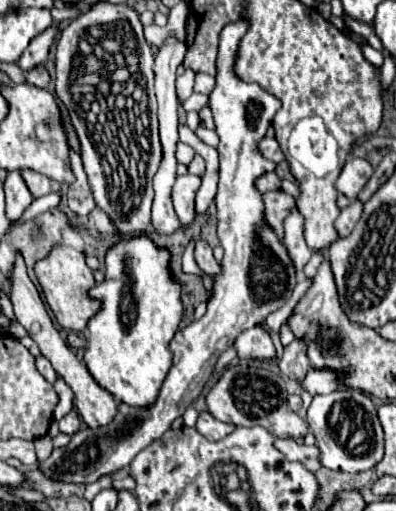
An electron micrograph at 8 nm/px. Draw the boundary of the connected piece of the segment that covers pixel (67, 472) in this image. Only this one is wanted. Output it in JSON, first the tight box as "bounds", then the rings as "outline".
{"bounds":[39,21,297,483],"outline":[[[237,21],[237,23],[229,23],[223,31],[221,31],[221,43],[219,43],[219,57],[217,57],[217,85],[213,89],[213,93],[209,95],[209,107],[213,111],[215,117],[215,131],[219,135],[219,189],[217,189],[217,233],[219,233],[219,241],[225,249],[225,257],[221,261],[223,273],[217,275],[213,279],[213,297],[207,303],[207,313],[199,319],[193,321],[191,325],[187,325],[185,329],[179,329],[175,333],[175,337],[169,343],[169,351],[173,353],[173,365],[161,385],[161,391],[155,399],[153,405],[149,407],[131,407],[127,403],[119,403],[117,405],[117,415],[113,417],[113,421],[105,427],[83,427],[79,429],[71,441],[65,447],[57,447],[53,449],[51,457],[45,461],[39,461],[39,469],[45,477],[53,479],[53,481],[63,481],[63,483],[93,483],[103,475],[111,475],[115,471],[127,469],[129,463],[133,461],[133,457],[143,451],[145,447],[149,447],[153,441],[157,441],[169,427],[171,423],[183,415],[183,411],[199,397],[203,385],[207,383],[209,375],[213,373],[215,361],[221,355],[221,351],[225,349],[225,345],[221,345],[223,337],[227,337],[227,347],[231,347],[235,343],[235,339],[245,331],[255,327],[257,323],[261,323],[269,313],[277,311],[289,297],[291,291],[297,283],[297,271],[293,269],[293,263],[289,261],[289,255],[285,253],[285,247],[281,245],[281,241],[277,239],[277,235],[269,229],[269,225],[265,225],[263,219],[263,199],[261,193],[255,189],[255,179],[267,171],[273,171],[277,165],[273,161],[267,161],[265,157],[257,157],[257,143],[263,139],[263,133],[267,133],[275,113],[281,109],[281,101],[267,93],[263,87],[259,85],[249,85],[241,79],[237,79],[233,75],[233,63],[235,63],[235,55],[237,55],[237,45],[239,39],[245,35],[247,31],[247,21]]]}

